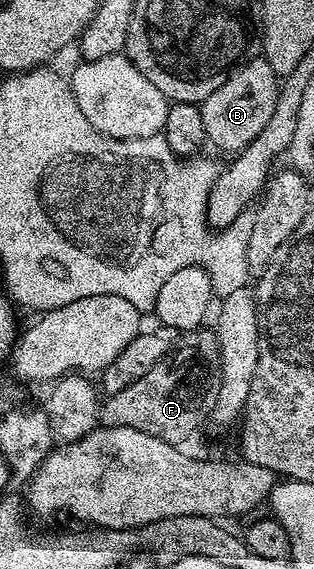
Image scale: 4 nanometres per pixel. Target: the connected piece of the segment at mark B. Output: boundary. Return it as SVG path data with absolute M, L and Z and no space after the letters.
M262 59L244 61L239 68L227 74L225 83L221 83L221 87L217 87L217 91L213 91L213 95L201 103L206 140L229 155L235 155L253 143L253 139L261 134L272 118L280 82L273 67L269 67L269 63Z

